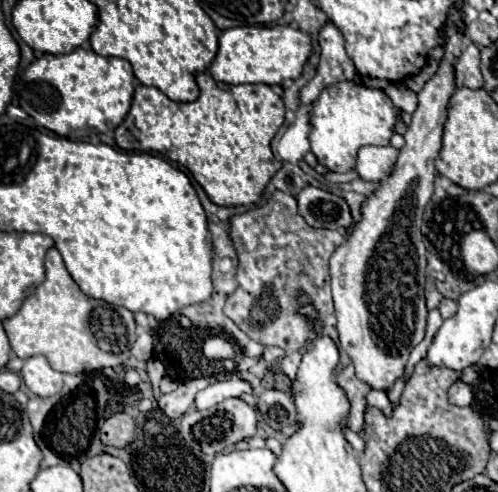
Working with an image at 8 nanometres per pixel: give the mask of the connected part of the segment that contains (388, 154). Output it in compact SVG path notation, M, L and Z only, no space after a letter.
M364 146L358 152L356 172L362 180L368 182L382 182L388 178L398 150L392 146Z

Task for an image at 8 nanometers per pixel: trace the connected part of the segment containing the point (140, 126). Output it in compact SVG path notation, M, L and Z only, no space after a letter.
M202 72L196 76L200 96L194 102L174 102L158 88L136 86L132 106L124 122L116 128L114 140L122 150L128 152L160 152L162 156L182 164L190 170L194 180L204 188L208 198L218 206L248 206L260 200L266 184L280 168L270 150L270 140L284 122L284 104L268 84L240 84L230 86L216 82L212 76Z

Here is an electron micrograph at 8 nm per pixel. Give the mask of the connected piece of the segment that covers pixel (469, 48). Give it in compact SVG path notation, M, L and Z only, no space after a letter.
M466 40L464 52L456 62L456 86L466 86L466 88L482 88L482 74L480 74L480 50L476 44Z

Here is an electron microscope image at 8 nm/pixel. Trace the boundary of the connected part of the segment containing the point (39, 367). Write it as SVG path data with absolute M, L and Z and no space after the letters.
M30 356L30 358L26 358L20 374L22 374L26 386L34 394L38 394L42 398L54 396L54 394L58 394L62 390L64 374L52 370L52 366L48 364L48 360L44 356Z

